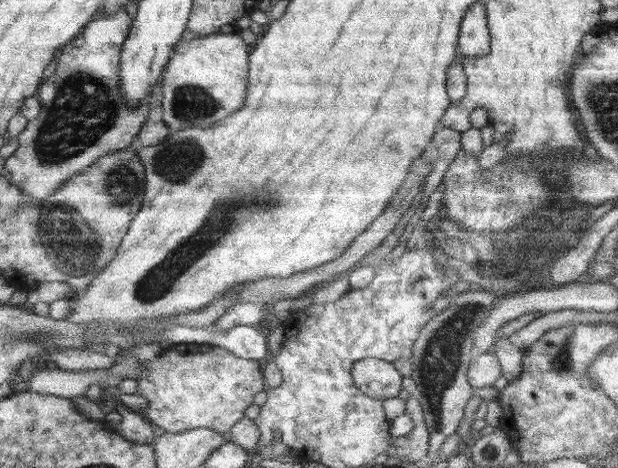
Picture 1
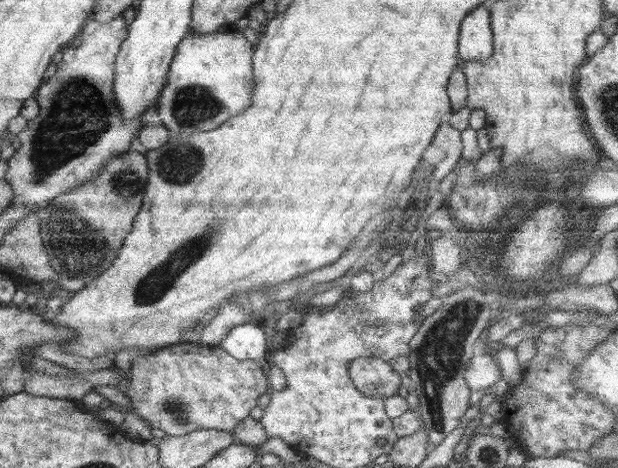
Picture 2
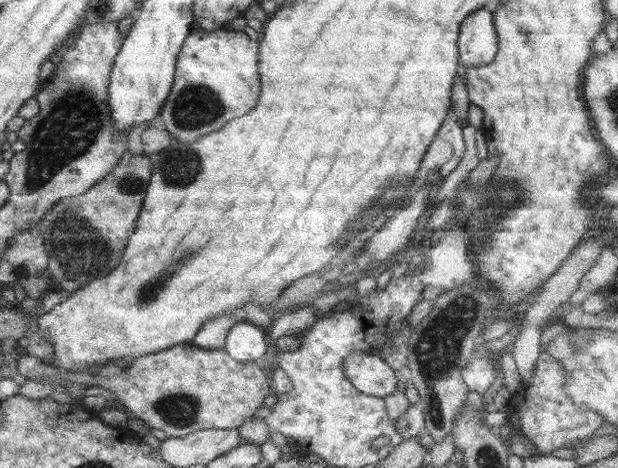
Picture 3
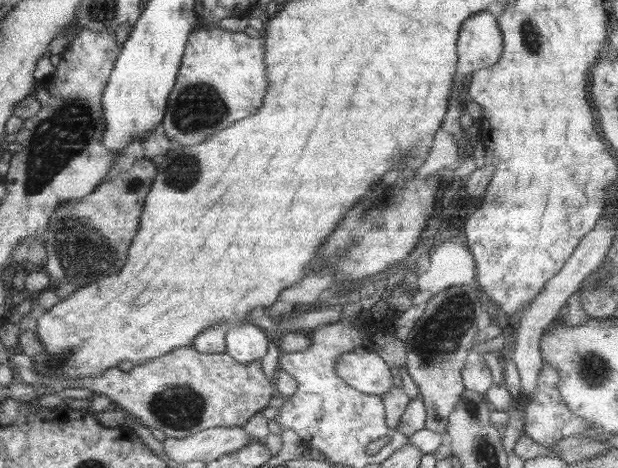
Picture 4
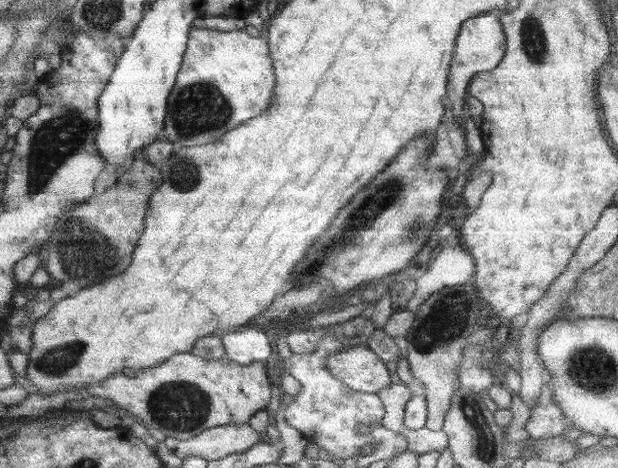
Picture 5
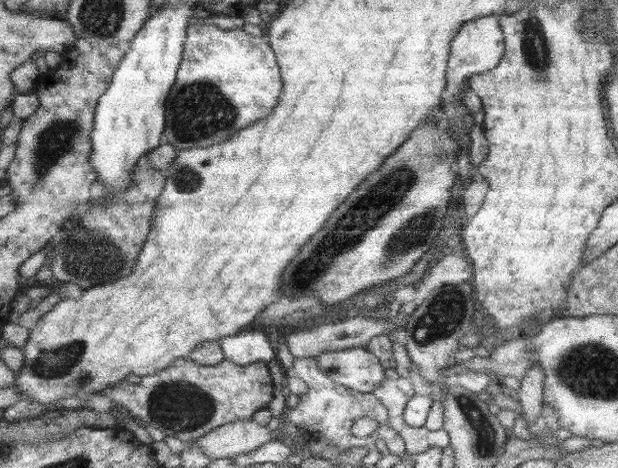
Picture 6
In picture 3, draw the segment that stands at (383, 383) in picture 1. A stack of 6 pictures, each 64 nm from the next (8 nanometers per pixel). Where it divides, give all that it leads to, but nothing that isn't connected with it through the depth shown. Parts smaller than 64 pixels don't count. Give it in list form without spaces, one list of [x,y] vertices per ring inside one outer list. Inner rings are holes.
[[[352,353],[343,360],[343,370],[359,392],[368,396],[383,398],[397,390],[398,373],[382,357]]]

